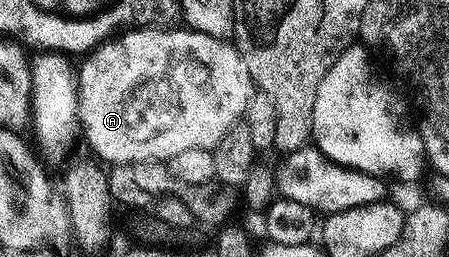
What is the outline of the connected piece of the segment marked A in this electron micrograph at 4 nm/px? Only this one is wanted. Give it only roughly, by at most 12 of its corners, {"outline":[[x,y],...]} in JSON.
{"outline":[[133,27],[78,68],[109,165],[213,149],[254,85],[235,43]]}

